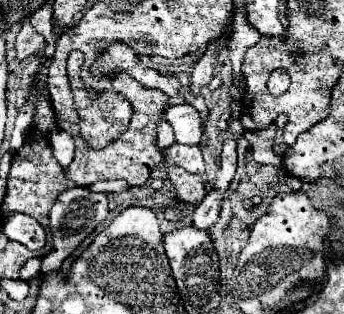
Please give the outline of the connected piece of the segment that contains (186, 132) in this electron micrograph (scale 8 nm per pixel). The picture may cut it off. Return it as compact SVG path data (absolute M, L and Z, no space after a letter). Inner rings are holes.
M173 105L165 111L163 119L171 123L177 135L177 143L185 145L197 145L201 139L201 119L199 113L191 105Z

